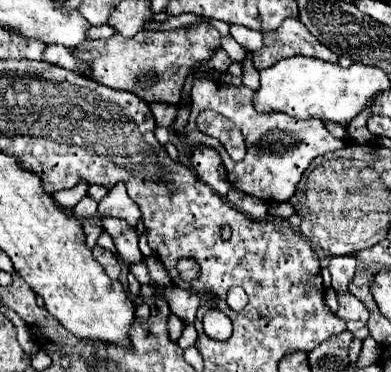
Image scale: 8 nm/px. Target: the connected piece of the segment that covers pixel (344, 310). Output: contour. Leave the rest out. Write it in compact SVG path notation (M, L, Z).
M338 295L338 301L340 301L340 309L336 311L336 315L340 315L344 321L350 321L350 319L360 319L360 321L368 321L370 313L368 309L354 297L354 295Z

